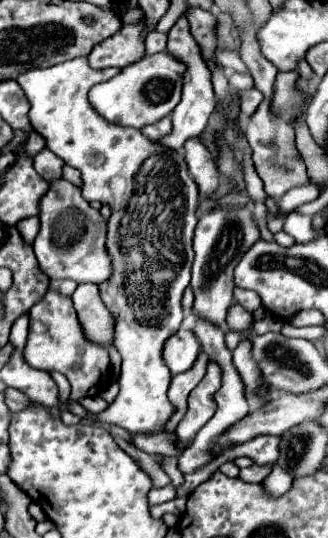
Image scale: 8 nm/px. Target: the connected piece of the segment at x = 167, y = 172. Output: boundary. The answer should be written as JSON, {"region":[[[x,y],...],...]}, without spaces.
{"region":[[[75,58],[51,68],[35,68],[17,78],[23,88],[27,100],[31,102],[29,120],[45,140],[47,146],[65,160],[65,164],[77,168],[83,176],[83,196],[87,200],[101,200],[111,204],[111,224],[109,224],[109,240],[107,250],[113,258],[113,276],[101,284],[101,298],[115,316],[115,348],[123,358],[123,368],[119,376],[121,390],[113,404],[107,406],[105,412],[91,416],[93,420],[115,424],[133,434],[147,434],[155,430],[163,430],[163,424],[173,414],[173,404],[167,400],[167,388],[171,384],[171,372],[163,362],[163,344],[169,336],[173,336],[183,320],[183,314],[177,310],[163,310],[159,316],[159,292],[177,290],[171,286],[149,286],[149,282],[189,282],[191,280],[191,264],[193,264],[193,230],[197,226],[197,196],[199,188],[187,170],[183,160],[183,150],[163,148],[163,144],[149,140],[137,128],[121,128],[103,120],[87,102],[87,92],[109,78],[119,74],[119,68],[103,68],[95,70],[89,66],[89,60]]]}

